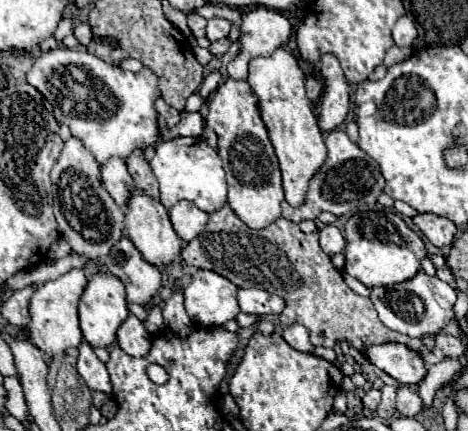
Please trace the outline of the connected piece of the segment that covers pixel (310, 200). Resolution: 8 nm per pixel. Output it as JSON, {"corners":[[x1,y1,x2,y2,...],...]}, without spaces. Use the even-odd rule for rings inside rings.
{"corners":[[330,131,324,141,328,157,324,165,318,169,318,173,310,179,306,201,300,207,292,207,286,201,282,201,282,217,294,223,300,223,302,219,316,219,322,211,330,211,336,217,346,215,350,211,360,209,362,205,376,203,378,195,382,193,384,179,378,171,378,163,374,163,374,159,370,159,356,143,352,143,344,131]]}

